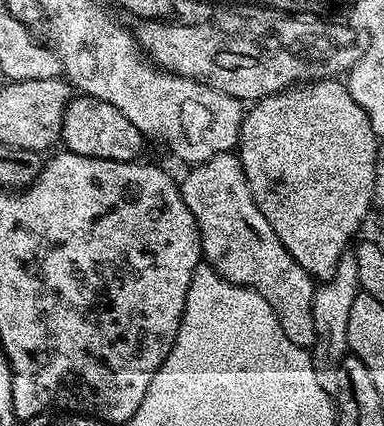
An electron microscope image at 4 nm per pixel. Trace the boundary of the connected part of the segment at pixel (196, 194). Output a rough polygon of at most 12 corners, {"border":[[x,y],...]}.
{"border":[[240,156],[179,188],[204,264],[271,303],[312,346],[314,278],[271,231]]}

